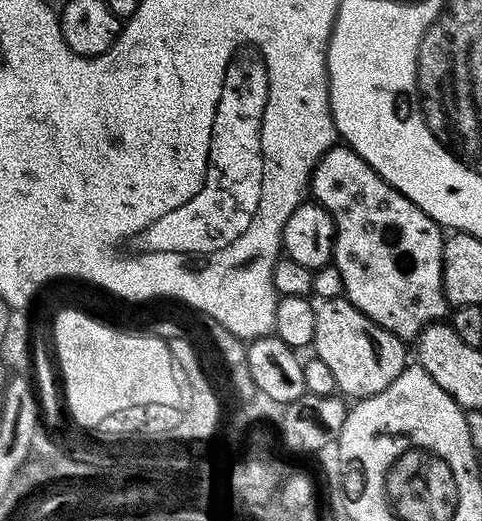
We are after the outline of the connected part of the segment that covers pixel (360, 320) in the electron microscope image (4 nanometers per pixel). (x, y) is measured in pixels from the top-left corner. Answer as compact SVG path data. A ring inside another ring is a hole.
M349 299L321 300L314 312L316 337L312 344L313 354L324 361L324 365L328 365L338 391L343 396L354 401L372 397L388 389L388 385L392 385L392 381L396 381L396 377L400 377L400 373L408 365L407 344L360 313L360 309L356 309L356 305L352 305Z

